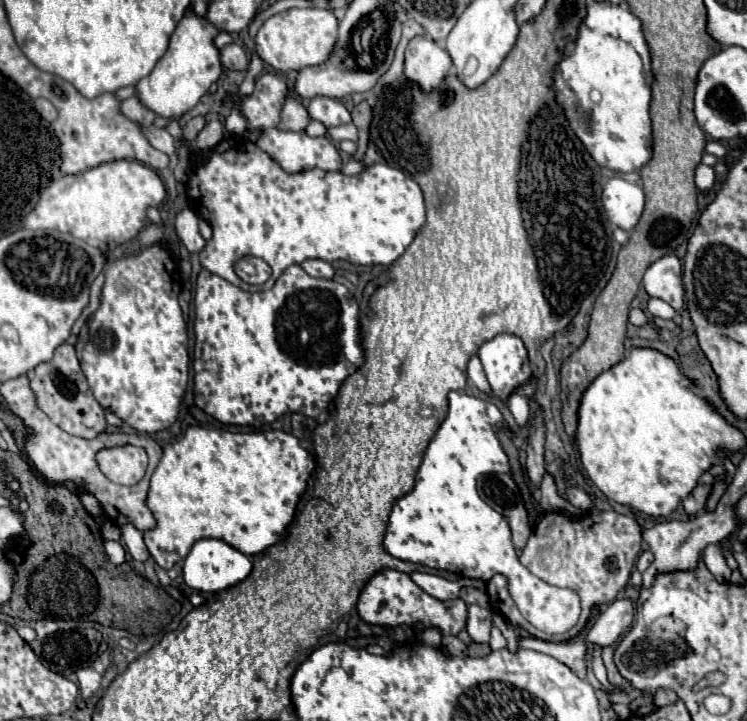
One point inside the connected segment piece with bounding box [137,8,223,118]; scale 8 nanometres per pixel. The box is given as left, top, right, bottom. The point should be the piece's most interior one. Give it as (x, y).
(192, 63)

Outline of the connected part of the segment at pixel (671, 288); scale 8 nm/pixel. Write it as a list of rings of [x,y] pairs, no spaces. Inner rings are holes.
[[[667,254],[653,262],[643,278],[643,288],[651,298],[661,298],[669,302],[675,310],[683,306],[683,282],[681,282],[681,262],[675,254]]]

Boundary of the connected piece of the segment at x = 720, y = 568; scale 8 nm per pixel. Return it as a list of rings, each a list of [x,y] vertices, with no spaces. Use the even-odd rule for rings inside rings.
[[[720,544],[709,545],[709,548],[703,552],[705,556],[705,564],[711,570],[711,574],[719,580],[719,582],[727,582],[731,578],[731,568],[725,562],[723,550]]]

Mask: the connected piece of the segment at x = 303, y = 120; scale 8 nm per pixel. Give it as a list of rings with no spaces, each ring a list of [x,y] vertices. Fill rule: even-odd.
[[[289,98],[283,106],[283,120],[281,120],[281,128],[285,130],[305,130],[309,124],[309,114],[307,108],[301,104],[301,100],[297,98]]]

